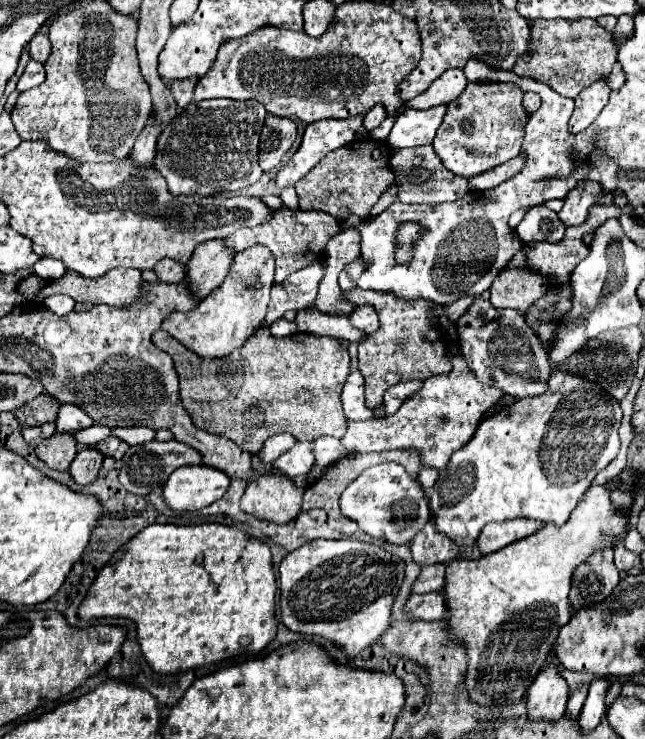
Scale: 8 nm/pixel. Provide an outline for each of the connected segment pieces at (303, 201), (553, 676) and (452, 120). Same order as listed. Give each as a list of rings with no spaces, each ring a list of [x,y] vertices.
[[[365,139],[327,153],[327,157],[323,157],[305,177],[301,177],[295,183],[299,195],[299,207],[317,209],[333,217],[347,217],[351,213],[359,217],[369,217],[383,189],[387,189],[393,183],[393,173],[387,163],[389,157],[383,157],[383,161],[375,161],[371,157],[375,145],[377,141]]]
[[[551,649],[545,667],[539,671],[527,691],[527,711],[533,719],[555,721],[565,715],[569,685],[559,675],[559,659]]]
[[[469,81],[465,91],[447,105],[441,127],[433,139],[443,165],[465,179],[481,175],[521,153],[529,113],[523,107],[523,89],[515,83]]]

